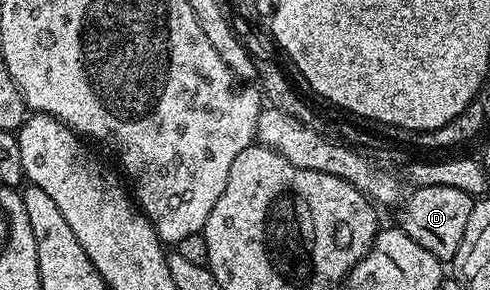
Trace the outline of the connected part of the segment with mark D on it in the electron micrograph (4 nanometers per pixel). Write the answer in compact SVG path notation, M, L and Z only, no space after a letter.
M425 186L415 188L412 193L398 209L398 227L409 234L417 246L425 246L425 250L429 250L429 254L436 256L440 262L454 261L465 234L465 222L469 222L473 197L465 194L465 190L453 190L453 186Z

